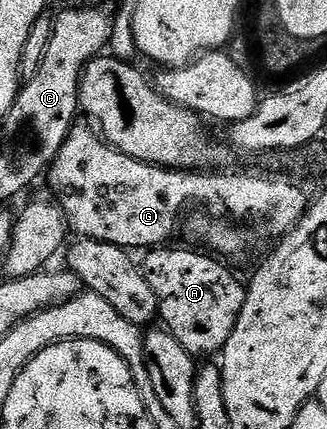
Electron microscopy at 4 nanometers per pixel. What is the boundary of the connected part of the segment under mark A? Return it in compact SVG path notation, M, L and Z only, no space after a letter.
M151 248L142 255L141 269L149 280L153 292L159 297L159 318L162 325L193 356L199 354L218 355L223 345L229 340L233 328L237 324L237 316L245 304L247 291L244 283L235 279L235 274L227 266L222 266L218 257L210 253L198 254L195 250L167 250L171 248Z

